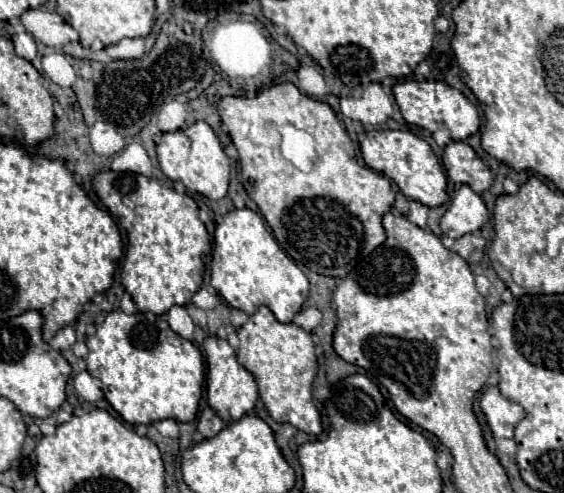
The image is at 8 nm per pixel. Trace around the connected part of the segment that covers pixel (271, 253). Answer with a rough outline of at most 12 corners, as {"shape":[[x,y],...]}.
{"shape":[[249,208],[215,230],[211,286],[283,324],[307,276]]}

